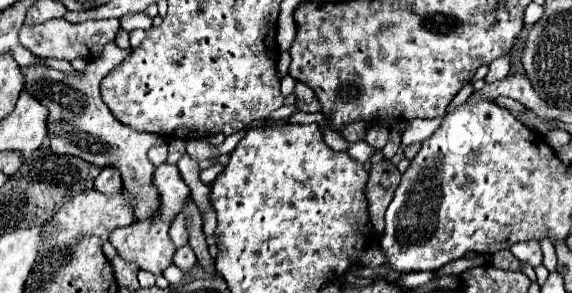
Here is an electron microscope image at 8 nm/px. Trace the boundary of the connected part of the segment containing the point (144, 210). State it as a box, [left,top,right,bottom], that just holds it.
[21,42,165,220]

